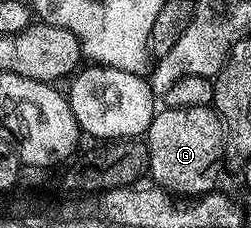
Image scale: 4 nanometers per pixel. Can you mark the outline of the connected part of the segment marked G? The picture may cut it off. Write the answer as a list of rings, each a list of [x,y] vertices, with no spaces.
[[[211,107],[156,110],[145,132],[147,170],[151,182],[173,195],[194,197],[216,190],[219,163],[225,155],[225,132],[220,115]]]

